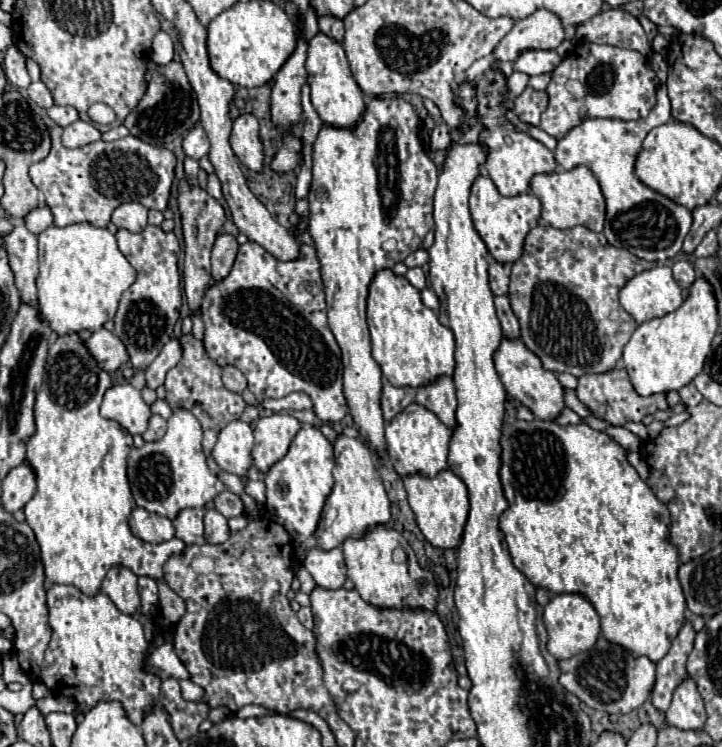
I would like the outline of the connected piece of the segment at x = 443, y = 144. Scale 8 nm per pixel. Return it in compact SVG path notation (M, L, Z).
M438 121L438 125L430 133L430 147L432 149L446 149L450 145L450 127L444 121Z

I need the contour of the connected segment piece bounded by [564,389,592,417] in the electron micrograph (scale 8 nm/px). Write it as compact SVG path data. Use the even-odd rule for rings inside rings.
M564 389L564 403L566 403L566 407L568 409L572 409L572 411L576 411L580 417L586 417L586 415L592 415L580 401L578 401L578 397L576 397L576 393L574 393L574 389Z

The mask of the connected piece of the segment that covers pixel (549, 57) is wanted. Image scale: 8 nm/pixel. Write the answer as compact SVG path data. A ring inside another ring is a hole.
M528 49L522 51L516 61L512 63L514 69L528 73L528 75L540 75L540 73L548 73L554 71L556 65L560 63L560 55L554 49L546 49L546 51L536 51L536 49Z

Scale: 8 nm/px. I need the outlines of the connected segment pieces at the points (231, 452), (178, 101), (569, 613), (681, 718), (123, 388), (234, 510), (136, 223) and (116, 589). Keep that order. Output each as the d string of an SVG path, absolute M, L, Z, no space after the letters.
M232 421L220 431L212 457L216 459L222 471L246 477L252 465L252 455L250 455L252 445L254 445L252 427L244 421Z
M170 61L168 65L156 67L144 97L128 113L128 117L124 119L124 125L130 131L130 135L134 135L134 137L138 137L150 145L166 145L166 143L174 141L176 137L192 131L198 121L200 121L198 101L196 101L194 91L188 83L184 67L176 61Z
M562 593L556 595L546 607L544 607L544 625L548 629L548 651L556 659L572 657L574 653L586 651L594 645L594 641L600 635L600 617L594 611L592 603L580 595L580 593Z
M686 677L672 695L672 703L666 709L666 721L678 729L702 729L706 723L706 711L692 677Z
M130 383L112 385L104 393L104 401L100 405L100 415L112 421L118 421L130 435L144 433L150 419L150 407L142 401L140 391L136 391Z
M222 491L216 499L214 499L214 505L216 509L226 517L238 517L244 513L244 505L242 505L242 499L238 495L234 495L232 491Z
M124 203L124 205L118 205L112 213L112 223L120 229L128 229L132 233L140 233L148 223L146 223L146 217L148 217L148 209L144 205L138 205L138 203Z
M114 567L106 573L106 579L102 583L102 593L106 593L124 615L134 615L140 607L136 581L138 577L130 569Z

